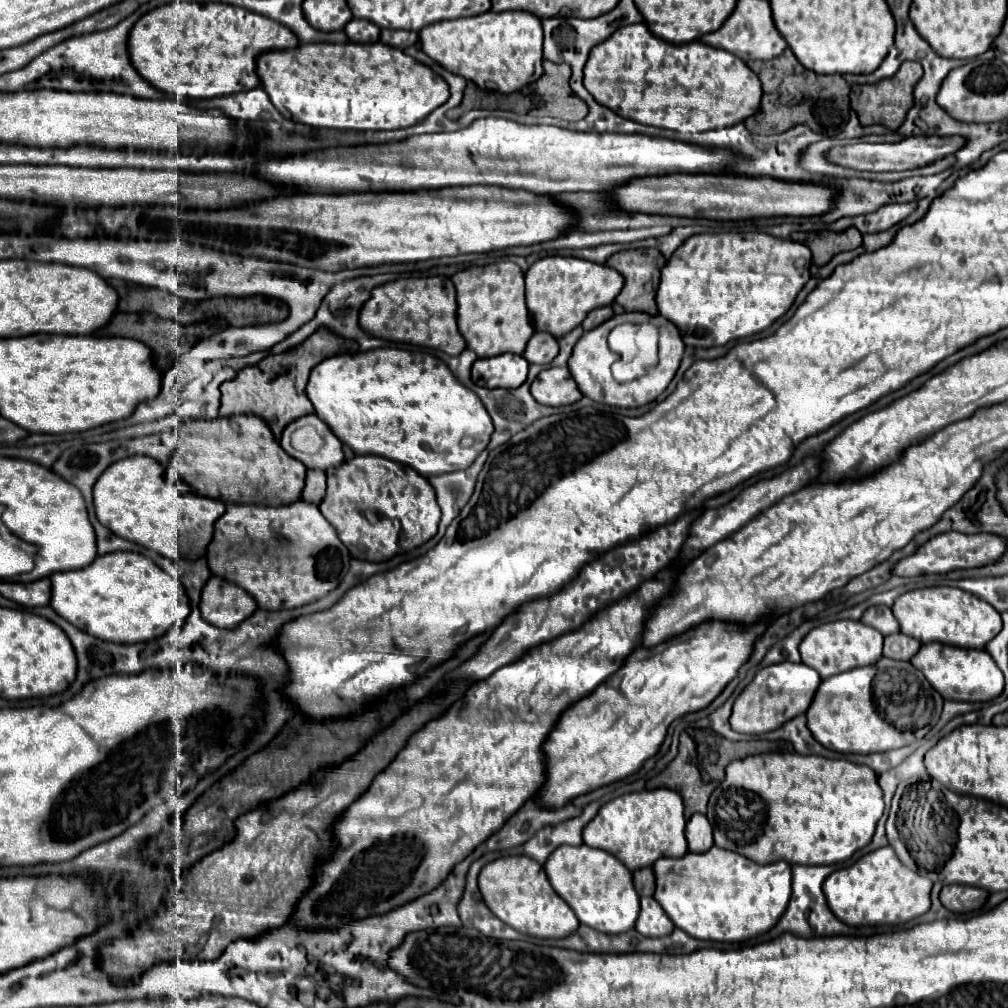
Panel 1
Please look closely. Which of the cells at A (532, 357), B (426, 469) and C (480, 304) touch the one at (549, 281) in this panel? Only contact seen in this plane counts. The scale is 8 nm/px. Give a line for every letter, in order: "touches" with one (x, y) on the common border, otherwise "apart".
A: touches (549, 332)
B: apart
C: touches (526, 304)

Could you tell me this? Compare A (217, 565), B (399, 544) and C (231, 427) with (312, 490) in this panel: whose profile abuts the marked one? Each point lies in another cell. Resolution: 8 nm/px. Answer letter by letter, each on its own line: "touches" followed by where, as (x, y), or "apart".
A: touches (309, 501)
B: touches (325, 488)
C: touches (304, 483)

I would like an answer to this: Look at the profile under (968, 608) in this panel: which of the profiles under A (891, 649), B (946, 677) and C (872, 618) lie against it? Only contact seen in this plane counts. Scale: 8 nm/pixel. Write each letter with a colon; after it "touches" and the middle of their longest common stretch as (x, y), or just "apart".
A: touches (911, 637)
B: touches (953, 645)
C: touches (896, 618)

